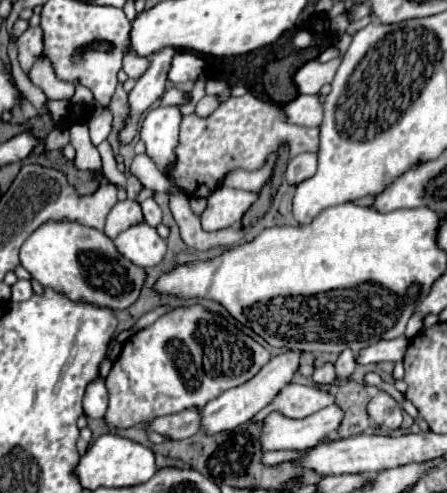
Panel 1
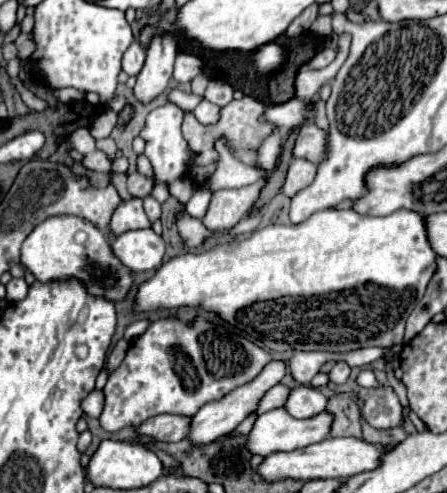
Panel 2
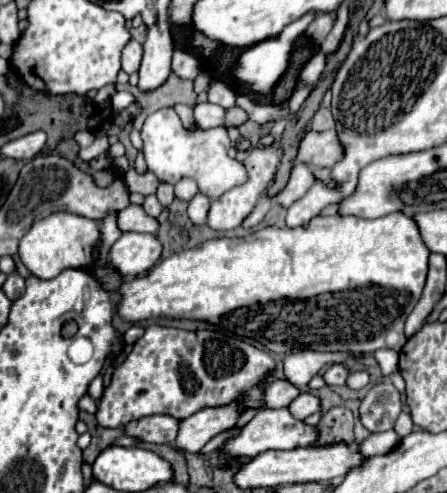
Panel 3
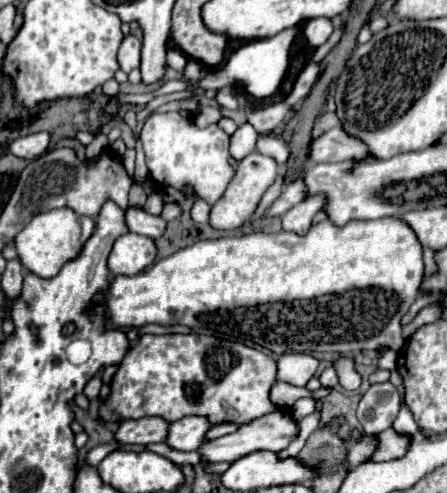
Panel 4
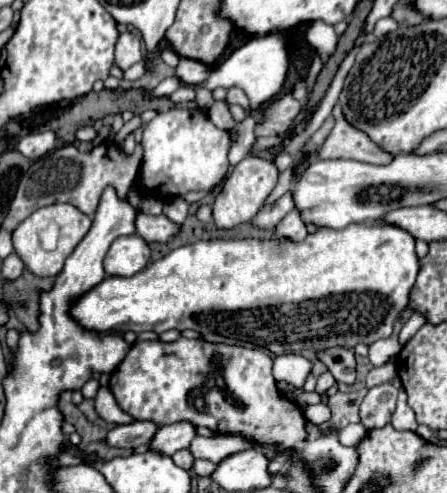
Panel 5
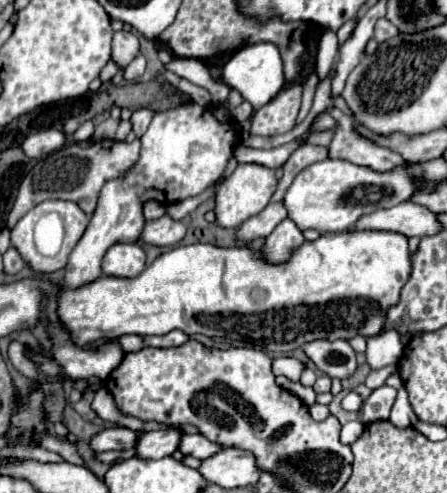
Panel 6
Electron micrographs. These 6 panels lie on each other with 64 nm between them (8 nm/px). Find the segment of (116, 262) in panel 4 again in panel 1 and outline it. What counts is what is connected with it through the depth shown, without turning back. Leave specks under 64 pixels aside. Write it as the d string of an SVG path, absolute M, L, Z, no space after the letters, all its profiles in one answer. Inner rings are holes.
M146 222L132 224L132 228L120 232L114 244L124 258L142 268L160 264L166 254L166 240L160 238L156 228L148 226Z

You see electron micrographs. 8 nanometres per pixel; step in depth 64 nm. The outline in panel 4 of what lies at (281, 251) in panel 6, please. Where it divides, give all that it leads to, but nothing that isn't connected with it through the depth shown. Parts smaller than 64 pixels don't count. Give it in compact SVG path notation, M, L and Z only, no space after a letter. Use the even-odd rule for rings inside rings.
M306 196L300 204L296 204L296 208L290 208L282 216L282 228L296 234L306 234L312 224L312 218L322 208L324 208L324 196Z

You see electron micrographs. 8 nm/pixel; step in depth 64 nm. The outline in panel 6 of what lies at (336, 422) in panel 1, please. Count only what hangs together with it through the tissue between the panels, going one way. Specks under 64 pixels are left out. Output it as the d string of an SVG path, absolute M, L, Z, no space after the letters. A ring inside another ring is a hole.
M184 434L182 442L180 442L180 450L186 456L194 456L194 458L206 460L208 456L214 456L216 452L224 450L224 446L212 444L210 440L204 440L204 436L200 436L200 434Z

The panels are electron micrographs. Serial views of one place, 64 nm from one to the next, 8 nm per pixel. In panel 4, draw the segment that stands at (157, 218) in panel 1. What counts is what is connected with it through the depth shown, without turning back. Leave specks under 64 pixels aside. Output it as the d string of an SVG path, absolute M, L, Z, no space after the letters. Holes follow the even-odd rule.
M154 192L154 194L150 194L150 196L148 196L144 210L146 210L148 214L154 214L154 216L158 216L158 214L162 212L162 206L164 206L164 202L162 202L162 200L160 200L160 196Z

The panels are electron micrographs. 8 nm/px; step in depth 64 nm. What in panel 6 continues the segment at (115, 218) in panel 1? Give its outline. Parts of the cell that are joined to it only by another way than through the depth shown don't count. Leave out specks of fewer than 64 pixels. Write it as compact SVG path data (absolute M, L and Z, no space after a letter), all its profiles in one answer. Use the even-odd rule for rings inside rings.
M162 216L156 220L146 220L142 230L142 240L154 246L174 246L186 234L186 224L176 222L170 216Z

